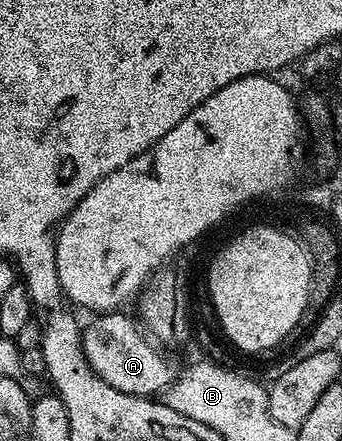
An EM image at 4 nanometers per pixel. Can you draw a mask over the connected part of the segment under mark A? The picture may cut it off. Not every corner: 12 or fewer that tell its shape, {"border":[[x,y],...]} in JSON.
{"border":[[136,318],[84,328],[90,369],[119,393],[160,396],[175,382]]}

